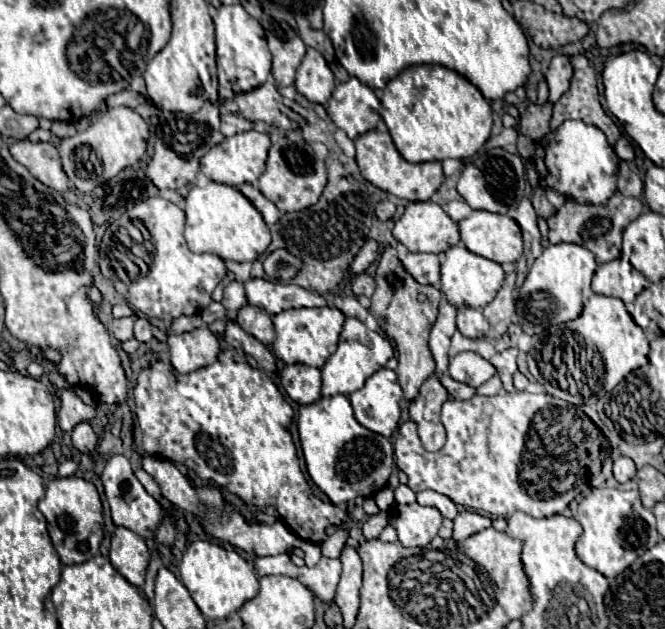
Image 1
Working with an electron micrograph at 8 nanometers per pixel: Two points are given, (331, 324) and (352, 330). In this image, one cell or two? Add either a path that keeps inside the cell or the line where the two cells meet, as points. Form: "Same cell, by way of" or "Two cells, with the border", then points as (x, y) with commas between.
Two cells, with the border (320, 369), (323, 368), (329, 356), (337, 349), (346, 317)

